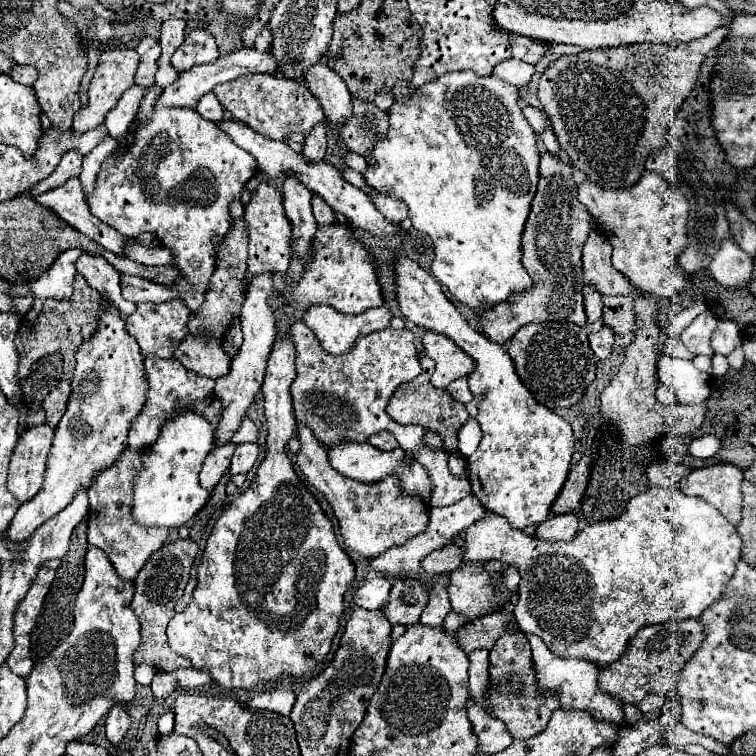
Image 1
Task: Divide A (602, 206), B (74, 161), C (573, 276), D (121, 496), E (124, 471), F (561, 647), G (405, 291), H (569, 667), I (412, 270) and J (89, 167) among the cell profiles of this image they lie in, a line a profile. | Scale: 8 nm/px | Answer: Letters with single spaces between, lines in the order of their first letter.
A
B
C
D E
F
G I
H
J

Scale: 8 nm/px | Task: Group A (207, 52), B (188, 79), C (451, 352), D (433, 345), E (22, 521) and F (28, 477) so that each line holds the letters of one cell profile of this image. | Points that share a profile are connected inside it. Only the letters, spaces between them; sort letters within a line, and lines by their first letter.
A
B
C D
E
F

